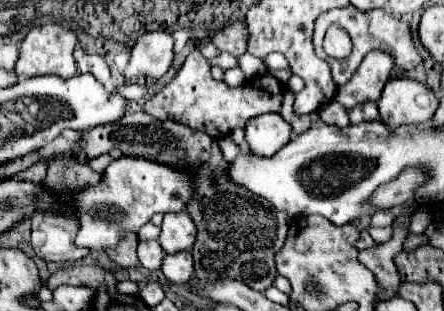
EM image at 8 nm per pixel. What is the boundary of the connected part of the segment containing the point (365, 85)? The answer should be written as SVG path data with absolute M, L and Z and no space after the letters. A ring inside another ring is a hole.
M372 50L364 56L358 66L354 78L346 86L338 86L336 100L350 110L354 104L362 104L366 100L378 100L390 72L394 68L394 60L384 50Z

